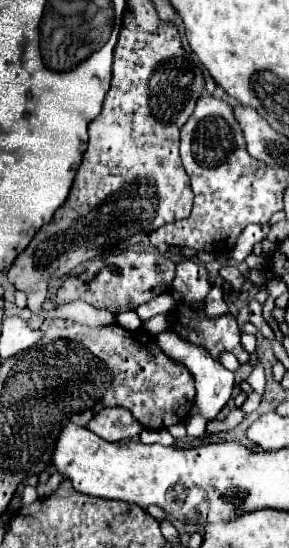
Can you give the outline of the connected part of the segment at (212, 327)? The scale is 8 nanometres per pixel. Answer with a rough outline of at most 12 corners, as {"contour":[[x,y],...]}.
{"contour":[[180,300],[170,330],[216,354],[246,356],[232,314],[208,318],[204,302]]}

